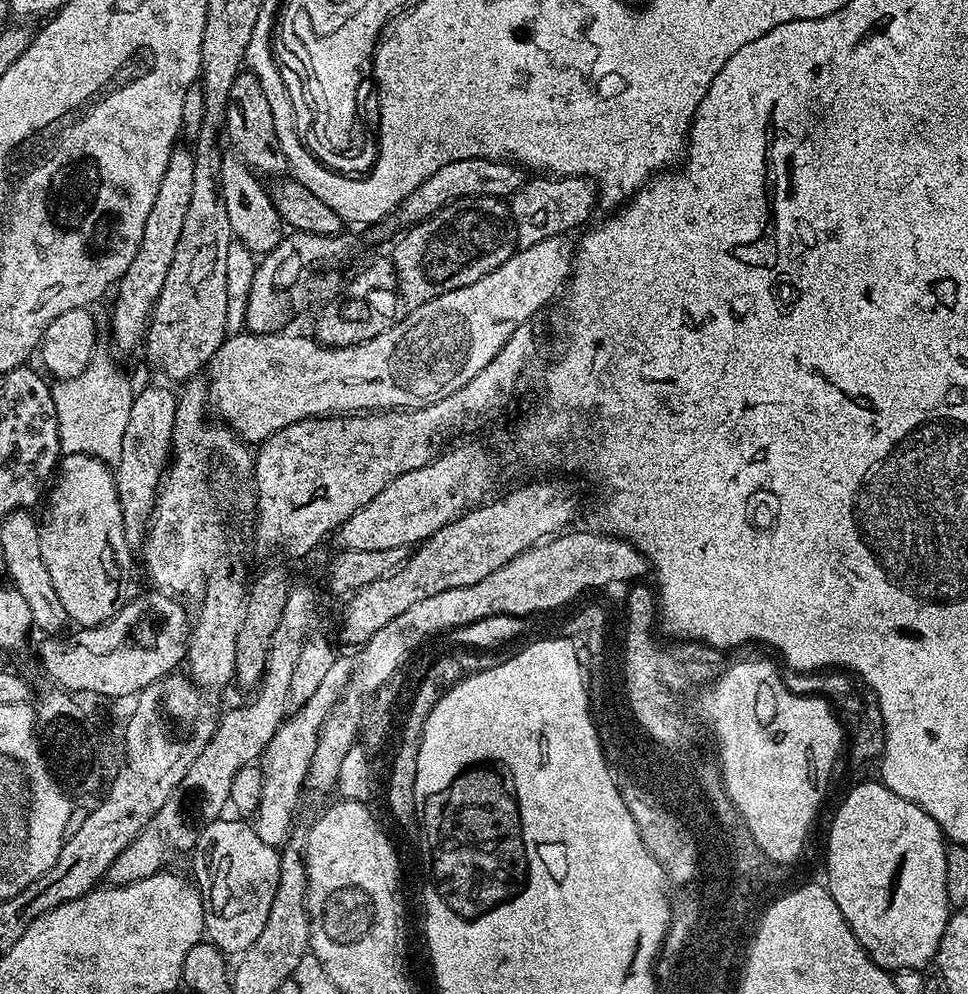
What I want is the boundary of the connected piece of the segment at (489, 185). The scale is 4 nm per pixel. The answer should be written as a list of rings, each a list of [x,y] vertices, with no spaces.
[[[462,158],[458,162],[446,162],[442,170],[430,174],[418,190],[411,192],[402,201],[398,209],[398,217],[404,226],[418,224],[422,220],[429,220],[438,210],[447,204],[461,200],[467,196],[498,196],[511,198],[524,185],[526,172],[519,164],[510,160],[487,160],[486,158]]]

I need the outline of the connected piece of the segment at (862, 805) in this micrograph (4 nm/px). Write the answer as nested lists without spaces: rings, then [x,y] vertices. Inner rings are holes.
[[[883,782],[875,783],[849,787],[832,820],[826,887],[838,910],[842,910],[842,918],[846,918],[850,930],[877,966],[892,974],[907,968],[924,970],[936,959],[950,915],[946,898],[946,837],[938,822],[917,804],[894,794]]]

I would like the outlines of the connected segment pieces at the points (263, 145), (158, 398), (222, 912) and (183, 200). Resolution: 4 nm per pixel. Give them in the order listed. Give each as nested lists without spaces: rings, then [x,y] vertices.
[[[244,70],[234,78],[230,86],[228,109],[225,114],[226,136],[232,139],[235,155],[243,160],[253,172],[268,178],[280,178],[289,171],[288,159],[278,142],[278,130],[274,130],[277,113],[274,104],[266,102],[260,80],[251,71]]]
[[[167,383],[148,384],[137,391],[132,398],[130,418],[126,418],[126,430],[122,433],[122,458],[114,465],[117,496],[120,498],[122,522],[125,526],[125,537],[132,546],[139,545],[145,539],[148,525],[152,519],[152,509],[156,507],[156,493],[160,490],[160,481],[172,455],[172,435],[174,434],[174,418],[176,417],[177,393],[167,388]]]
[[[221,818],[206,826],[190,859],[201,876],[196,882],[206,901],[205,933],[225,955],[238,956],[258,940],[266,926],[279,886],[281,853],[263,842],[255,827],[244,823],[247,821],[228,819]]]
[[[177,146],[172,149],[170,160],[166,162],[166,172],[162,174],[162,182],[158,186],[158,194],[154,194],[154,206],[150,206],[150,215],[146,218],[146,227],[142,229],[142,242],[138,254],[134,254],[134,262],[130,262],[130,270],[126,270],[119,284],[115,285],[116,301],[112,304],[112,340],[128,352],[131,348],[139,349],[148,329],[159,291],[169,273],[170,262],[173,261],[174,250],[177,249],[178,237],[181,235],[186,210],[189,209],[190,194],[193,191],[194,158],[186,147]]]

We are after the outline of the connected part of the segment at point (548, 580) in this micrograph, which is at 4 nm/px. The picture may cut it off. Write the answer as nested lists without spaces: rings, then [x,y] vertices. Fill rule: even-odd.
[[[572,531],[557,534],[537,544],[535,548],[527,548],[522,554],[515,556],[509,564],[494,570],[494,574],[486,574],[486,578],[482,578],[482,582],[474,586],[458,586],[454,590],[442,590],[442,594],[433,594],[431,598],[422,598],[422,602],[414,602],[414,606],[410,606],[406,614],[398,614],[398,618],[386,622],[386,626],[382,626],[382,630],[378,630],[378,634],[374,634],[358,652],[358,662],[372,662],[372,686],[380,686],[385,681],[392,680],[398,673],[396,671],[409,663],[413,645],[425,634],[444,634],[447,633],[447,628],[461,630],[469,624],[478,623],[480,619],[491,616],[515,616],[517,612],[528,612],[529,609],[558,604],[562,600],[567,600],[573,592],[579,592],[588,585],[602,584],[612,580],[613,577],[629,576],[632,582],[636,582],[641,579],[640,576],[649,575],[648,561],[629,541],[611,534],[599,536],[596,532]]]

